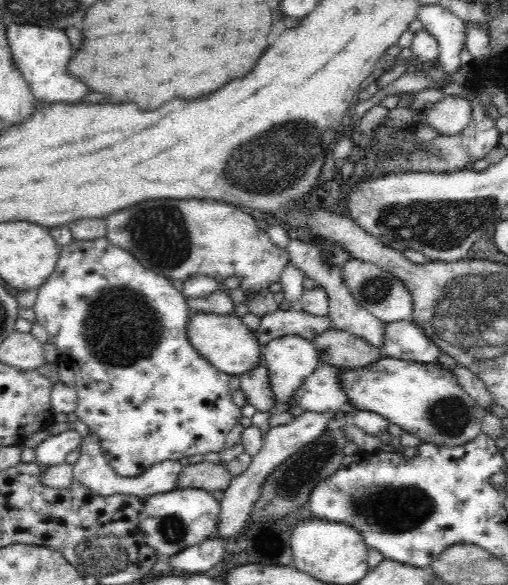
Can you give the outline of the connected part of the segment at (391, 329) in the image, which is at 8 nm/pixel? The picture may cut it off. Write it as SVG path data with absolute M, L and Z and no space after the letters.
M410 320L385 324L383 351L385 356L422 364L439 364L442 355L441 349L428 339L424 329Z

